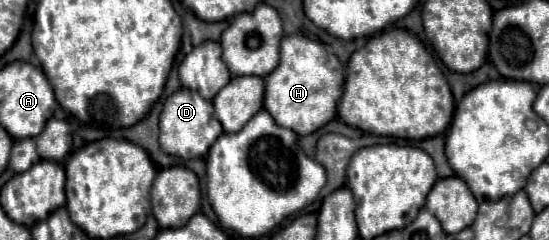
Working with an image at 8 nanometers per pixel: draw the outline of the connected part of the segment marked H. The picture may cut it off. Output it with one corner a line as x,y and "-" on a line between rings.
289,35
281,41
281,61
277,69
265,77
265,109
281,127
295,131
297,135
309,135
337,115
343,83
345,67
337,55
327,53
323,45
305,35

